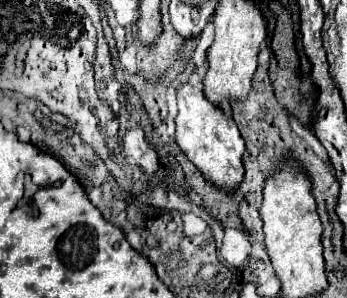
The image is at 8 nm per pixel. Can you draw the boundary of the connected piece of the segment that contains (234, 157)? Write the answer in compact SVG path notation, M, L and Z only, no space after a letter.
M208 65L194 69L182 85L176 87L176 101L178 101L178 115L176 115L176 143L188 155L188 159L202 171L202 175L218 187L236 189L244 177L242 153L244 153L244 139L232 119L226 115L218 105L210 103L204 97L202 79L206 75Z

